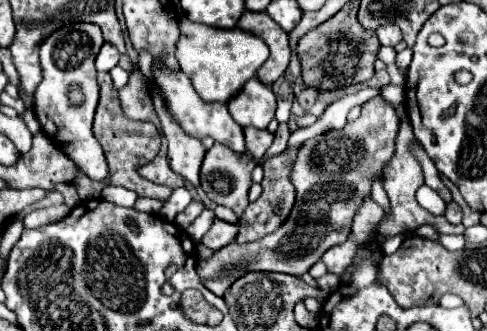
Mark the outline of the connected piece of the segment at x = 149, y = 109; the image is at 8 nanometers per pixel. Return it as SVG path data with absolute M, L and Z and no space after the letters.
M134 70L130 74L128 86L120 90L120 102L122 102L122 112L126 118L152 122L160 130L160 118L152 106L152 98L146 88L146 80L142 72Z

